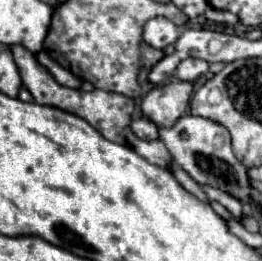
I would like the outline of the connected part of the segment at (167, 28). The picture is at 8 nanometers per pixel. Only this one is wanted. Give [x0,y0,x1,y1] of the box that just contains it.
[144,18,180,48]

